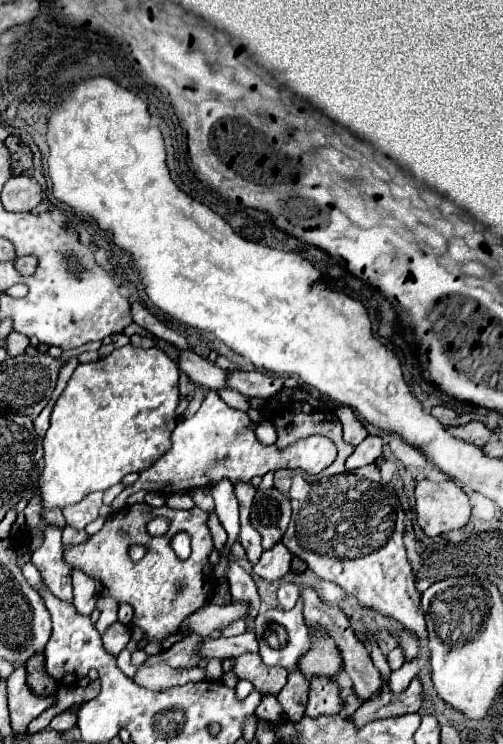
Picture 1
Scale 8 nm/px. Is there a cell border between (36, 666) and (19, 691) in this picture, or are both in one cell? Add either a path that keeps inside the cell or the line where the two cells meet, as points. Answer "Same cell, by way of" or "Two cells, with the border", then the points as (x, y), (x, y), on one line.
Two cells, with the border (24, 668), (26, 669), (27, 673), (27, 684), (29, 685), (29, 688), (35, 694), (37, 694), (37, 696), (51, 697), (56, 695)

